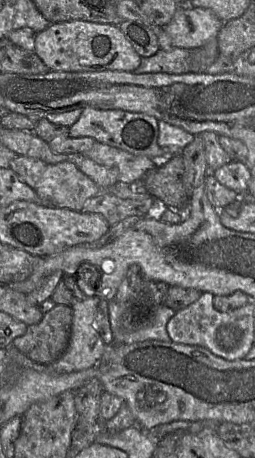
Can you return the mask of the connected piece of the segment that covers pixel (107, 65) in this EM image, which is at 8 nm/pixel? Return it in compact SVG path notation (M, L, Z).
M83 20L50 23L36 33L35 51L50 71L94 72L117 70L134 72L141 56L133 49L118 25Z

